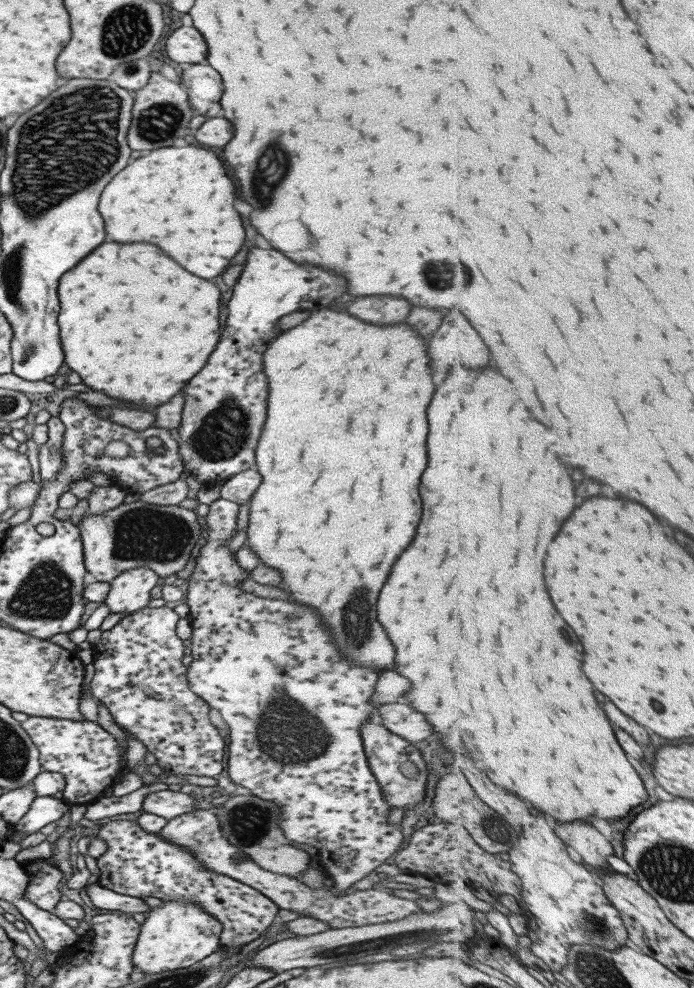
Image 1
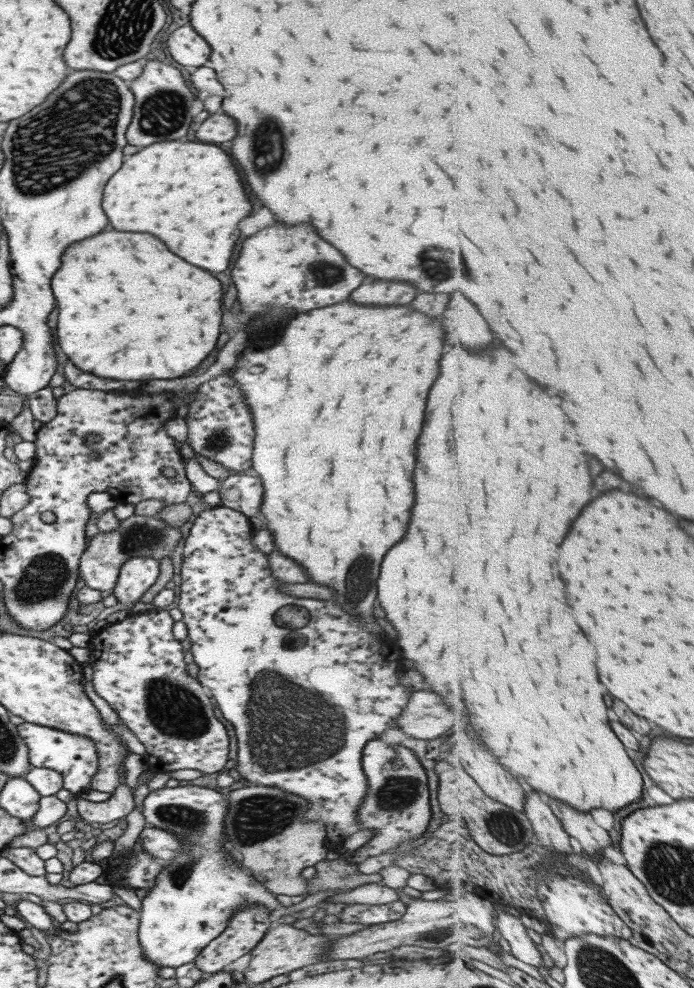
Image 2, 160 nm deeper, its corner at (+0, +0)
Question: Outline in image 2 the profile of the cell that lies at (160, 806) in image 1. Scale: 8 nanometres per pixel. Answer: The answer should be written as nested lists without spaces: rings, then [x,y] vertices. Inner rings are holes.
[[[185,785],[163,787],[149,791],[142,802],[142,815],[146,826],[173,833],[181,841],[188,842],[187,852],[181,852],[173,858],[170,866],[163,867],[157,872],[153,888],[141,900],[138,918],[138,941],[143,956],[147,962],[155,964],[157,968],[177,967],[193,962],[200,950],[213,939],[219,937],[225,930],[231,915],[246,906],[246,904],[260,904],[269,911],[281,908],[275,896],[254,880],[249,870],[237,864],[237,860],[229,854],[231,848],[225,844],[223,834],[223,819],[228,811],[227,791],[219,788]]]

